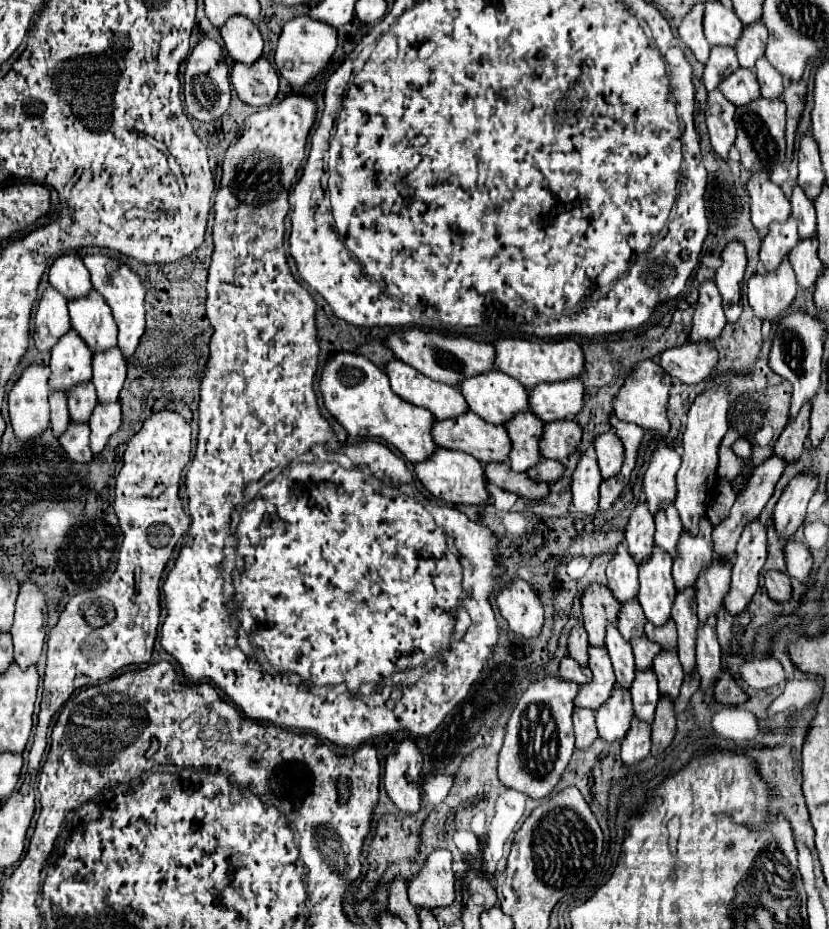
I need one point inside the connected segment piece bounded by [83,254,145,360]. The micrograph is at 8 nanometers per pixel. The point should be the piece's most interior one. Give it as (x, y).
(120, 287)

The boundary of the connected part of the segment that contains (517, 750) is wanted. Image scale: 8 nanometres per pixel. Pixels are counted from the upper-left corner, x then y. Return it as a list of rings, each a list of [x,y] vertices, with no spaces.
[[[561,678],[535,680],[515,704],[503,748],[499,752],[499,780],[503,786],[527,794],[533,800],[543,800],[561,780],[571,754],[575,750],[573,736],[573,700],[579,686]]]

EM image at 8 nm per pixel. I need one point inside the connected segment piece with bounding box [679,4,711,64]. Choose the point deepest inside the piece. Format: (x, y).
(690, 31)

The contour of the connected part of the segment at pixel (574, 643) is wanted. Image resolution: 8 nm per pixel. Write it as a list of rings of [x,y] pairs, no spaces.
[[[577,624],[569,636],[569,656],[579,662],[581,666],[587,666],[589,664],[589,658],[587,658],[587,650],[589,650],[589,642],[587,642],[587,634],[585,634],[585,628],[581,624]]]

